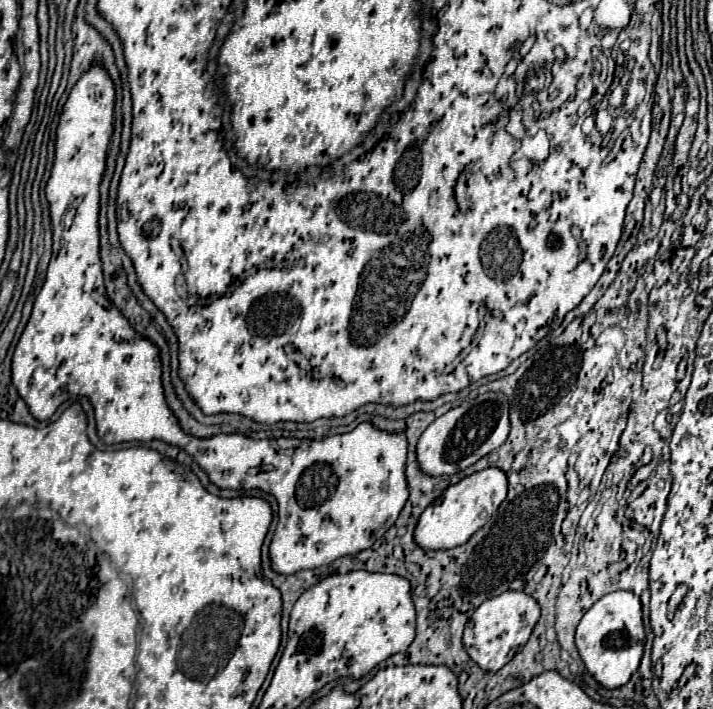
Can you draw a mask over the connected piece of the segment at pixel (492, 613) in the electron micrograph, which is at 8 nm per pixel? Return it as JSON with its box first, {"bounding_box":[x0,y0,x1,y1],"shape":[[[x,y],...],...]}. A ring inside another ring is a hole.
{"bounding_box":[463,591,539,671],"shape":[[[523,591],[501,593],[497,597],[487,599],[485,603],[481,603],[479,609],[471,615],[471,619],[465,625],[463,645],[469,653],[469,657],[481,669],[499,671],[505,663],[509,663],[513,659],[513,655],[519,651],[519,647],[525,645],[537,619],[539,619],[539,605],[531,595],[527,595]]]}

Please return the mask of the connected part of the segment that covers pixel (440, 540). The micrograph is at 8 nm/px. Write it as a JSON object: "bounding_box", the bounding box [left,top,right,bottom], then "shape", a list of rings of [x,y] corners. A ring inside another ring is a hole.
{"bounding_box":[415,467,507,549],"shape":[[[487,467],[477,471],[455,485],[449,485],[443,495],[431,503],[419,517],[415,527],[415,541],[423,549],[451,549],[467,543],[467,539],[479,531],[487,519],[499,509],[501,501],[507,497],[507,475],[499,467]]]}

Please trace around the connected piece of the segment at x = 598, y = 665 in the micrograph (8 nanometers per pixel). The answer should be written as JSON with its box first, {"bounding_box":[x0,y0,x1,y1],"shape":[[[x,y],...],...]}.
{"bounding_box":[575,591,645,689],"shape":[[[613,591],[601,597],[579,621],[575,643],[587,671],[605,689],[625,685],[631,679],[631,675],[639,669],[645,647],[645,629],[641,619],[639,597],[631,591]]]}

